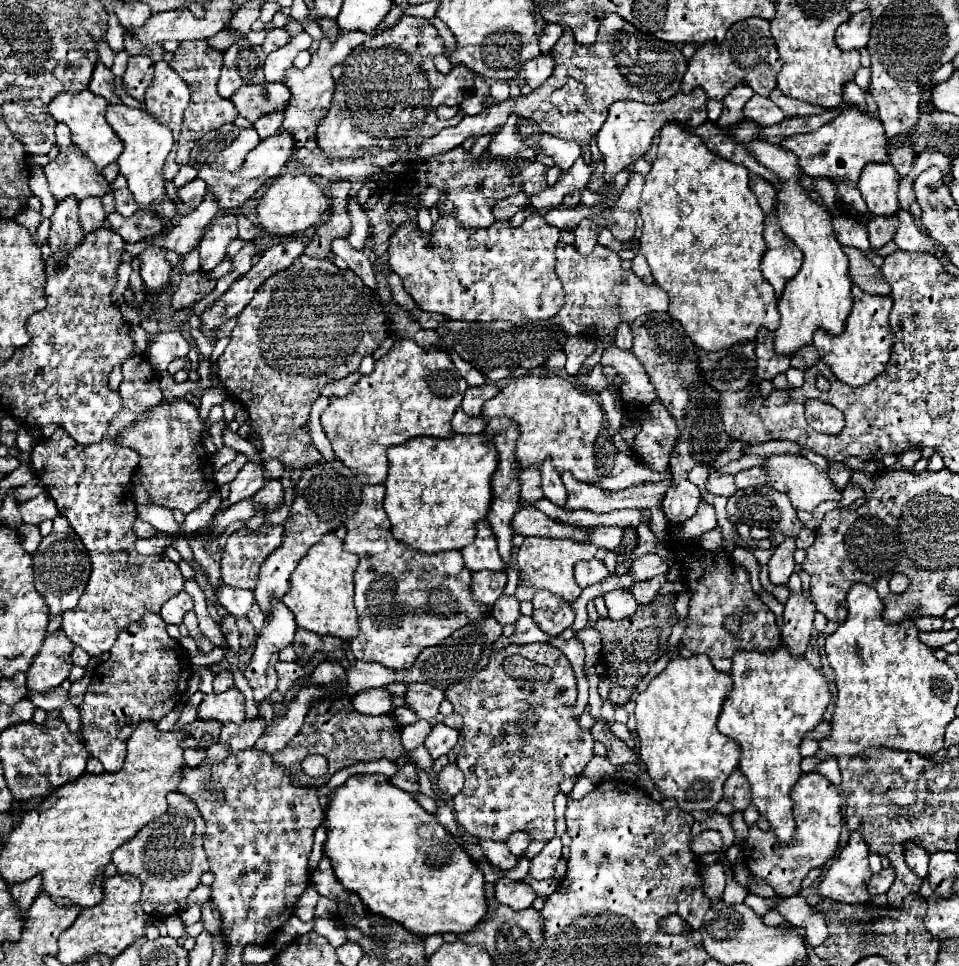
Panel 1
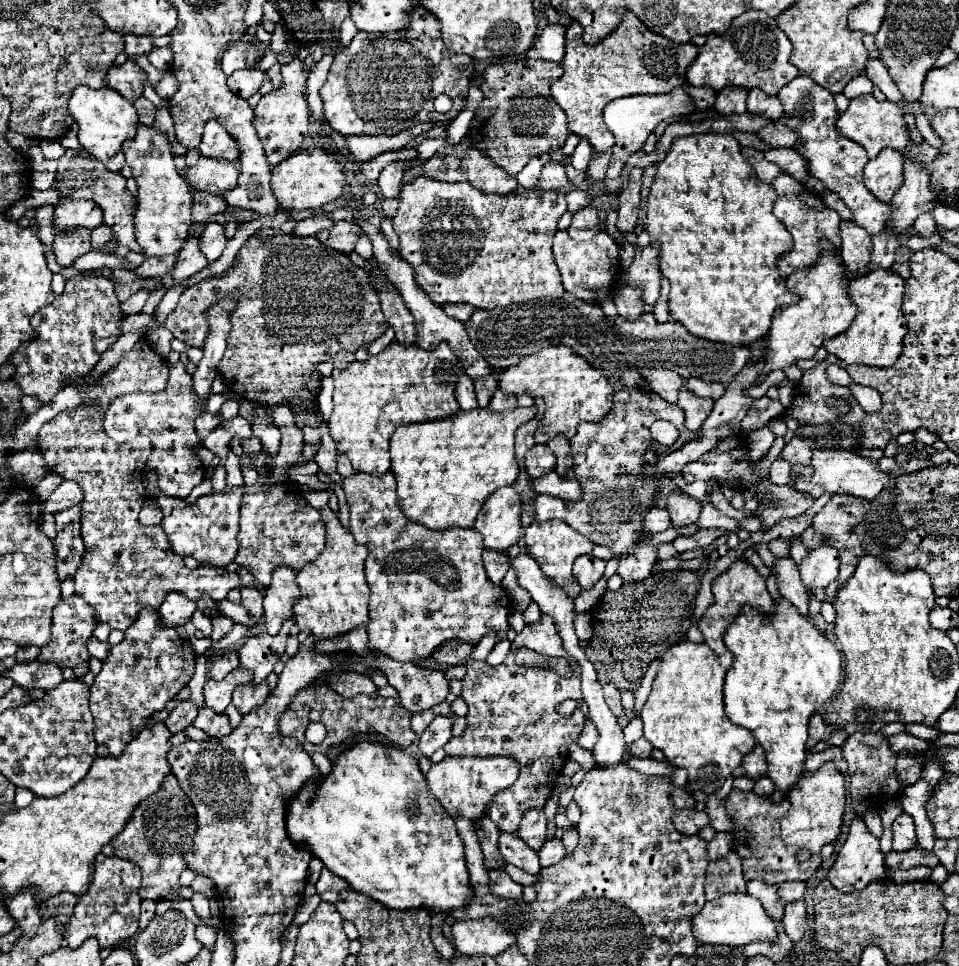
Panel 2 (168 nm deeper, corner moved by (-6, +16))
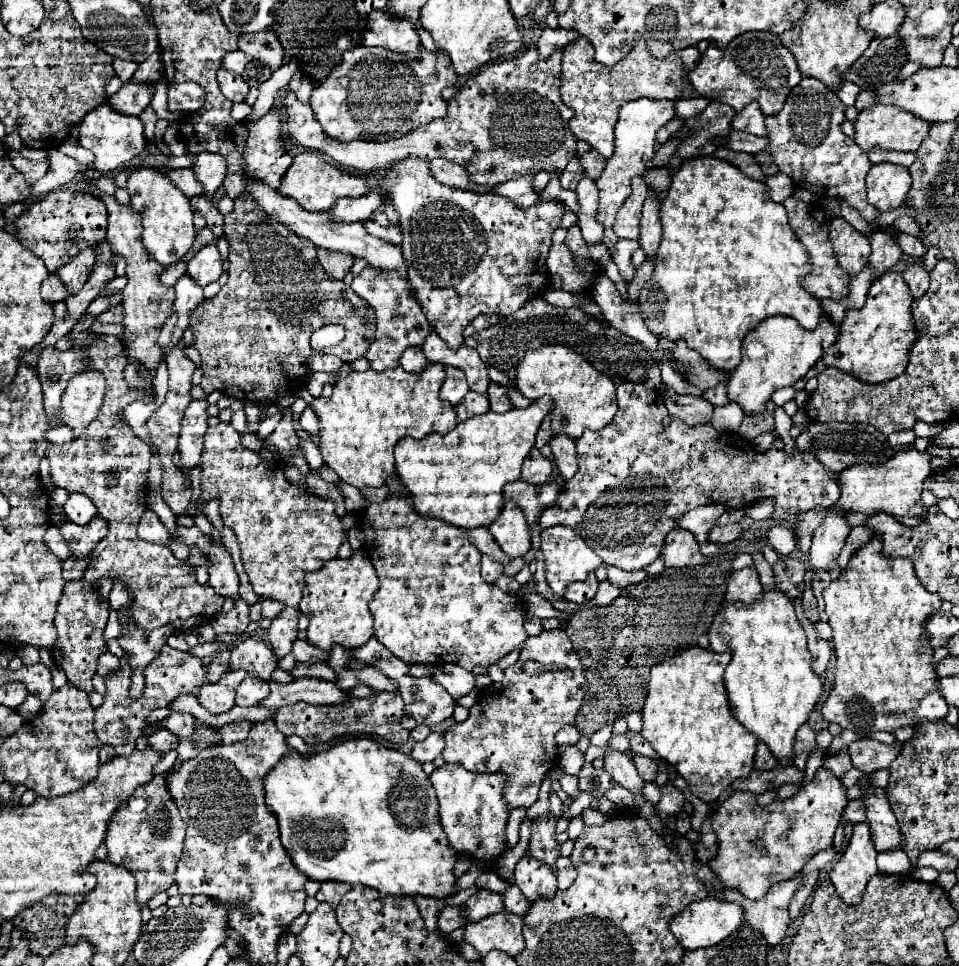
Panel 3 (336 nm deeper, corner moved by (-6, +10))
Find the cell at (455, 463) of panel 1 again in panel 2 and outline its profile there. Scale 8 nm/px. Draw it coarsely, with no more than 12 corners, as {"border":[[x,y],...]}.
{"border":[[536,406],[476,408],[390,440],[404,514],[472,528],[512,486]]}

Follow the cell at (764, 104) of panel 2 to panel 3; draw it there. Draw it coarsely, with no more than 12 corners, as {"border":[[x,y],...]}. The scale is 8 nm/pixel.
{"border":[[750,102],[736,114],[732,128],[766,136],[758,102]]}

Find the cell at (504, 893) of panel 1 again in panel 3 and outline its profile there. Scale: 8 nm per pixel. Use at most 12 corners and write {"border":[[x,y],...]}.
{"border":[[478,890],[468,898],[470,922],[504,910],[498,892]]}

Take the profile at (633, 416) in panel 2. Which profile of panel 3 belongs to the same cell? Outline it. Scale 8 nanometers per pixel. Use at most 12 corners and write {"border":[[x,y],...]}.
{"border":[[642,384],[576,440],[540,518],[604,564],[650,566],[676,518],[830,506],[812,454],[670,418]]}

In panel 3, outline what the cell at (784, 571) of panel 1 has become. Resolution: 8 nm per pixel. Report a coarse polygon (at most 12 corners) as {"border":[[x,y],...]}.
{"border":[[792,598],[796,616],[806,630],[814,668],[824,674],[830,642],[818,638],[816,624],[806,618],[802,600]]}

